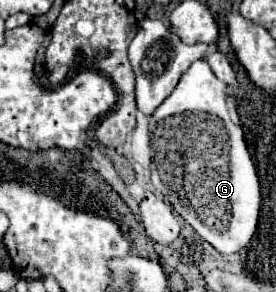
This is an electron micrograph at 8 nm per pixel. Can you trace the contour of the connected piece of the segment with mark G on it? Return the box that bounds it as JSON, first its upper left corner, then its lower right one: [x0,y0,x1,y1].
[150,59,260,255]

